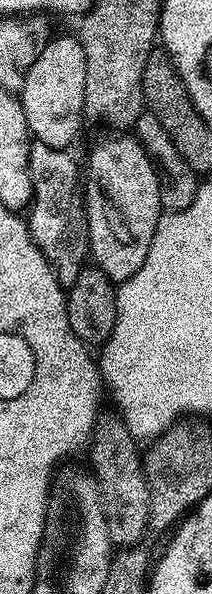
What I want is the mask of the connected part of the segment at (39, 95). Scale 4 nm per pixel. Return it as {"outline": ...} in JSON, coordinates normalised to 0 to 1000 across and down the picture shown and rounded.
{"outline":[[[245,62],[175,94],[156,114],[118,128],[99,170],[127,212],[160,237],[231,249],[316,253],[330,239],[373,226],[373,210],[401,204],[401,91],[368,62]]]}

